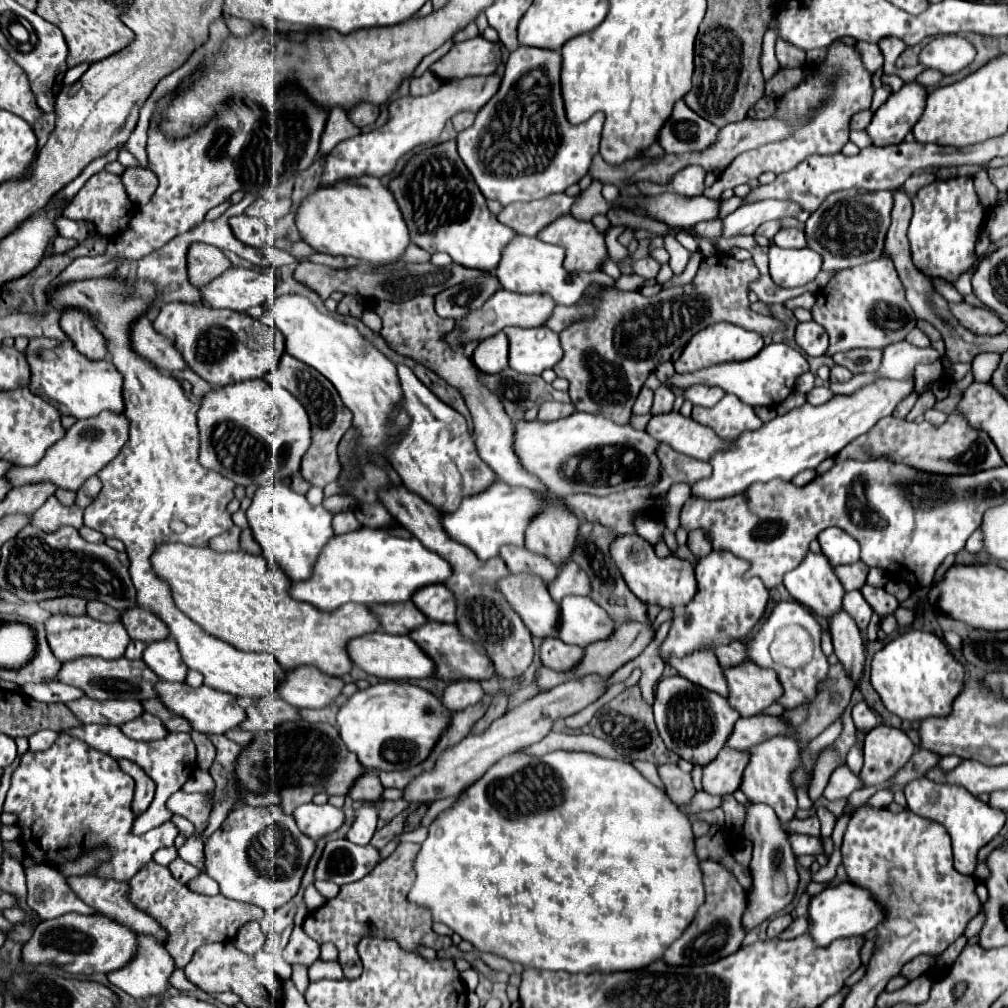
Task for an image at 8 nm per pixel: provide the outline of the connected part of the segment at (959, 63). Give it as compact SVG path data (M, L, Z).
M942 35L932 39L922 51L920 51L920 65L926 69L936 69L944 75L958 73L966 65L972 63L976 55L976 49L972 43L968 43L960 35Z

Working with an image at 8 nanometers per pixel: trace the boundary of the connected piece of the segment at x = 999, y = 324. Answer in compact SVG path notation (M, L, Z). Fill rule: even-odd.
M966 301L948 303L948 307L950 307L950 313L960 321L960 325L964 325L966 329L970 329L976 335L998 335L1006 327L1004 321L1000 317L996 317L992 311L972 307Z

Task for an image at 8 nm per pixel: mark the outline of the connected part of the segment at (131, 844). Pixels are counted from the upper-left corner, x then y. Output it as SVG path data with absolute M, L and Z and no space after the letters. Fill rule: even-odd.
M58 735L54 745L44 753L24 753L20 759L18 769L12 775L12 785L4 801L4 811L18 817L16 825L20 827L20 845L26 847L26 853L32 855L36 863L46 863L52 867L60 867L64 863L80 861L82 857L108 847L110 859L100 863L88 875L100 879L114 879L114 881L130 881L146 863L152 861L152 855L160 847L172 847L174 839L178 837L178 827L172 821L166 821L144 835L132 833L132 823L136 819L132 809L134 799L134 779L120 769L116 759L110 755L88 747L84 741L74 739L70 735Z

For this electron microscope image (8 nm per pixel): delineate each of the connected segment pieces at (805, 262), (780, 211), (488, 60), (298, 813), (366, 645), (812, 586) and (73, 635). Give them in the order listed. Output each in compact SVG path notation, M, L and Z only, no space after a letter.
M770 245L768 258L770 277L780 287L808 285L822 269L822 257L808 247L790 251Z
M764 199L756 203L748 203L738 207L734 213L722 219L722 237L738 237L738 235L754 235L758 225L770 219L784 219L796 217L802 223L810 217L792 201L778 201L778 199Z
M484 37L454 43L454 47L438 59L430 71L440 79L464 79L476 75L492 75L502 63L502 51L498 43L490 43Z
M304 803L304 805L296 807L296 811L292 815L294 815L298 829L312 839L320 839L320 837L336 831L344 823L342 809L336 809L328 803L326 805Z
M376 631L366 637L356 637L348 643L348 653L354 659L356 667L378 679L426 679L436 673L436 663L428 659L428 655L406 635L390 635L384 631Z
M808 551L796 569L784 575L784 587L798 603L826 619L842 607L842 597L846 593L828 557L812 551Z
M52 615L44 621L46 639L60 661L70 661L80 655L92 655L102 659L118 659L124 655L126 645L130 643L130 637L122 623L102 623L88 615Z

